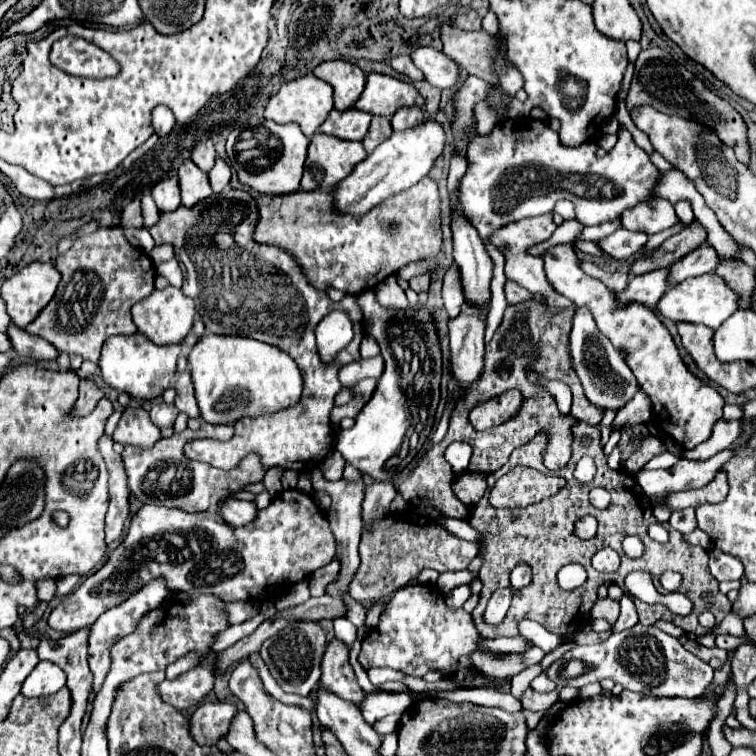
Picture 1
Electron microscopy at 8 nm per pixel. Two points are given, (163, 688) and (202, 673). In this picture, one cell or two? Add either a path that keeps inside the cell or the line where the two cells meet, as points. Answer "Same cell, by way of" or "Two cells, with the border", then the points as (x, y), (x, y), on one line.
Same cell, by way of (193, 675), (200, 671)

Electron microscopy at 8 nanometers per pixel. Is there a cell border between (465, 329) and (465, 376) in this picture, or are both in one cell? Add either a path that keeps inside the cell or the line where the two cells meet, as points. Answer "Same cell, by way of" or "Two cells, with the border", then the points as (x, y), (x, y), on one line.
Same cell, by way of (458, 339), (455, 358)

